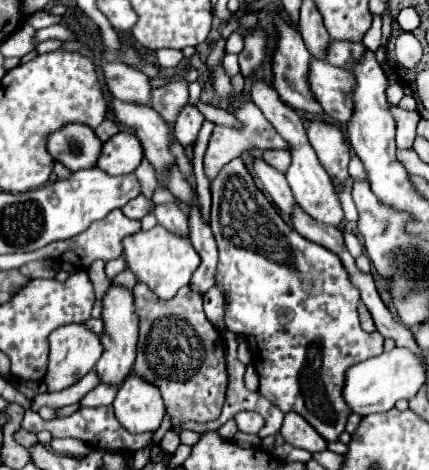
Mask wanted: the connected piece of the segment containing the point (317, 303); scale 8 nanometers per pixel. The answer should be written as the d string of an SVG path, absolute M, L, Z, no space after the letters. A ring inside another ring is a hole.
M241 157L229 161L215 179L211 179L211 229L213 235L217 239L217 247L219 247L219 287L229 293L229 307L225 311L225 323L227 329L235 331L235 333L243 333L249 345L249 351L253 355L253 365L259 373L259 393L269 399L275 407L279 407L283 413L299 413L303 419L307 419L311 423L311 427L315 427L315 431L319 431L319 435L327 441L339 441L339 435L345 431L347 419L351 415L351 407L345 403L343 399L343 385L345 385L345 373L347 367L353 367L353 363L361 363L365 359L371 359L379 353L383 353L383 337L379 333L365 333L359 327L359 317L357 317L357 303L359 303L359 291L355 291L355 287L351 285L351 281L347 279L347 271L343 271L343 265L339 263L339 259L335 259L335 255L331 255L325 247L319 247L315 243L307 243L307 239L303 239L291 225L287 225L281 215L277 213L277 209L271 205L271 201L257 189L253 175L249 173L247 165L243 163ZM243 245L267 245L267 255L255 247L243 247Z

